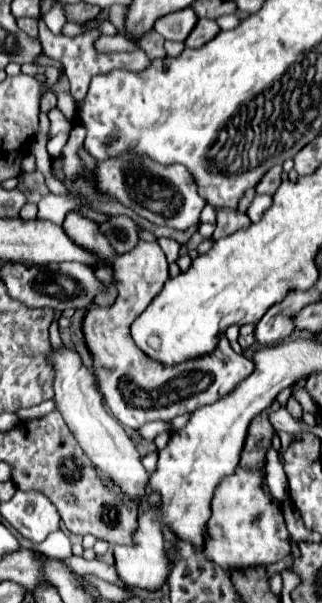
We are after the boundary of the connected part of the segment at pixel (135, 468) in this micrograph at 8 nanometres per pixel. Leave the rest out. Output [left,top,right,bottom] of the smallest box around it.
[53,350,147,502]

